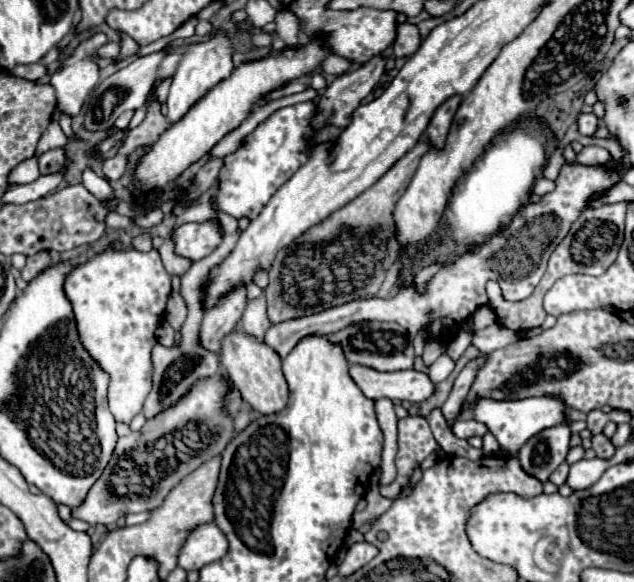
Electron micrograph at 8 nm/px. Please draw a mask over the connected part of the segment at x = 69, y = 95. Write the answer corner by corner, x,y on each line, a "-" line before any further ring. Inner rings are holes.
93,34
83,40
73,54
63,62
63,66
51,76
51,86
57,92
57,108
75,116
87,94
99,82
99,66
95,62
97,50
107,44
105,34

